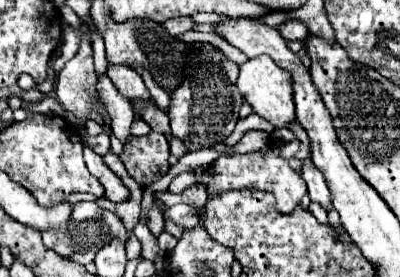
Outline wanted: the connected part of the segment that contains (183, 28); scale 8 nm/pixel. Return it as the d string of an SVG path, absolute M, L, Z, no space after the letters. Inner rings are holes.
M173 18L173 20L169 20L169 22L165 22L163 24L167 30L169 30L169 34L183 34L183 32L187 32L187 30L193 30L197 24L193 22L193 18Z

